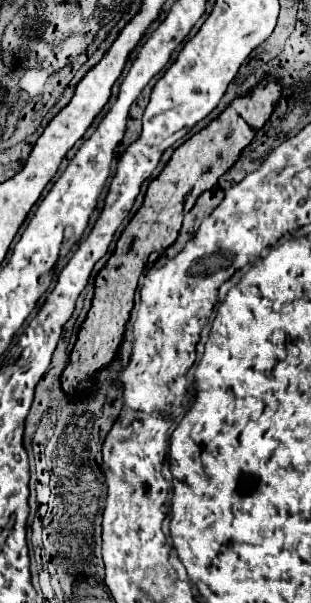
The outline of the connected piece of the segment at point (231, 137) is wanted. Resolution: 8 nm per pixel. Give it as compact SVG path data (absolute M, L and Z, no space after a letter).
M265 80L255 92L233 100L231 106L221 112L207 128L183 142L175 150L163 172L149 184L143 206L123 230L113 256L95 278L93 306L81 326L77 344L71 352L71 362L61 376L61 384L67 394L79 394L83 390L89 390L95 372L99 372L113 360L123 340L129 312L133 308L133 296L139 276L151 266L149 256L153 252L163 254L177 240L185 214L193 208L199 194L215 186L219 176L223 176L237 162L241 150L253 140L255 126L263 126L271 116L279 94L281 86L273 80Z

